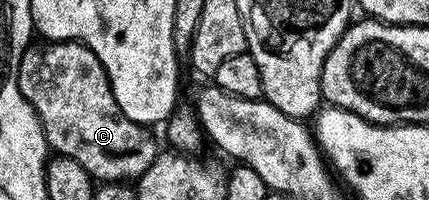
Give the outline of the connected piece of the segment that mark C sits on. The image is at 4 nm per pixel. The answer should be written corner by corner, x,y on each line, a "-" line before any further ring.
52,41
50,43
43,43
40,49
35,48
36,47
29,47
23,53
23,58
19,64
19,86
21,87
21,95
25,95
25,99
31,104
33,111
39,117
39,122
43,125
43,133
47,136
48,146
50,146
56,154
68,157
69,159
77,159
77,163
81,163
81,167
85,167
85,171
90,173
96,182
123,183
128,179
138,179
138,177
150,167
155,158
157,146
155,146
155,137
151,134
154,132
152,132
148,126
139,125
123,114
119,106
116,90
112,89
109,79
107,78
107,72
103,70
103,64
97,59
95,52
79,41

